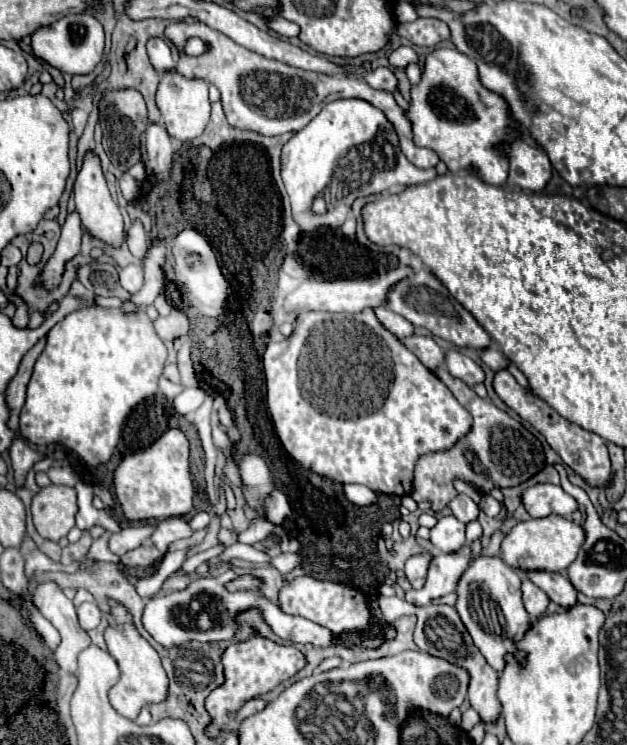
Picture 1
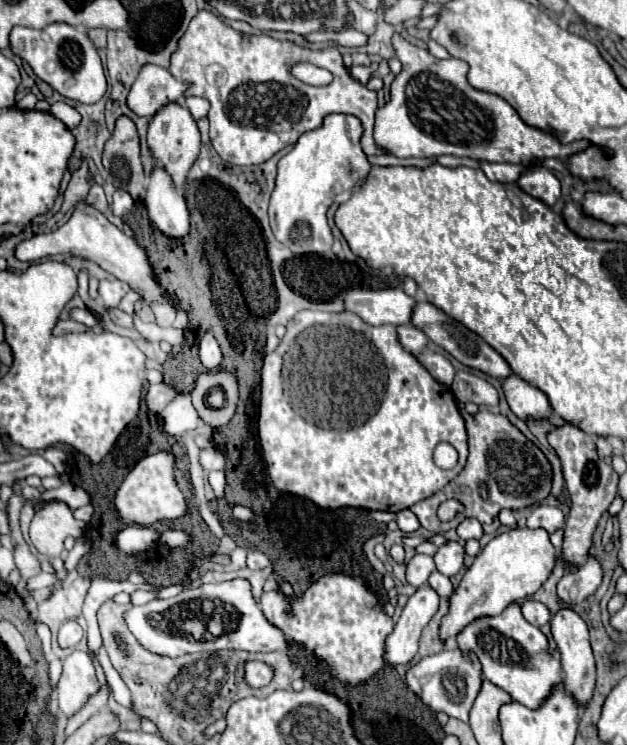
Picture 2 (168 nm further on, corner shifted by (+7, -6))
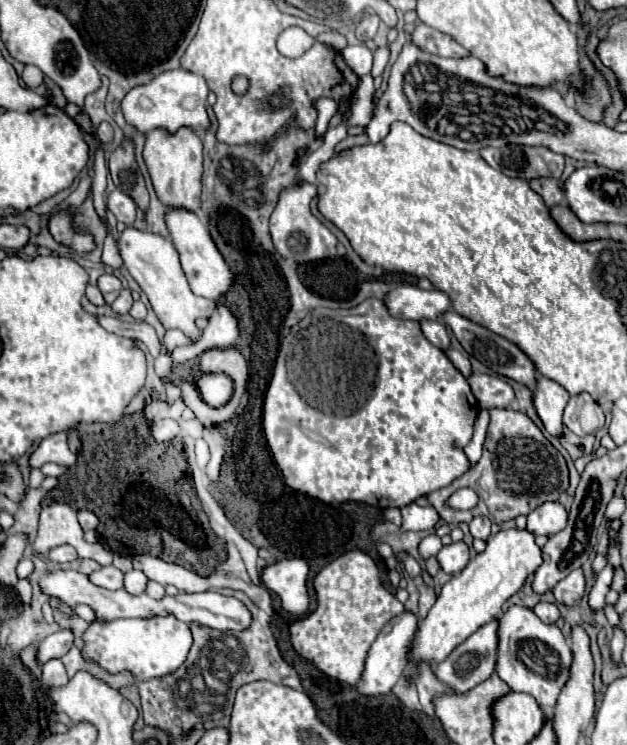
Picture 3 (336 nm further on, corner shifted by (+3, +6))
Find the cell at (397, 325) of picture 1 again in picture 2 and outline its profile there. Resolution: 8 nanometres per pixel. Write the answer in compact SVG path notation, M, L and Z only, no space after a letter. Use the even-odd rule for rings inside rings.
M399 326L399 340L403 344L405 350L409 350L411 354L419 354L427 350L427 336L423 334L423 330L409 326Z

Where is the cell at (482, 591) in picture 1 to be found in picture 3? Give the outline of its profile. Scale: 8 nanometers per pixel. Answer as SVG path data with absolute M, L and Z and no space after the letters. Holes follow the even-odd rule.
M511 606L499 618L497 628L497 676L513 690L531 694L543 710L553 710L555 700L567 682L571 666L571 648L555 624L545 624L531 608Z

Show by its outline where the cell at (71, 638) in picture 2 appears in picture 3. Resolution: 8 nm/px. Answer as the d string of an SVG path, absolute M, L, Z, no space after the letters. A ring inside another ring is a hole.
M61 628L57 632L53 632L51 636L47 636L41 644L39 644L39 660L45 662L49 658L61 658L71 646L73 646L73 630L71 628Z

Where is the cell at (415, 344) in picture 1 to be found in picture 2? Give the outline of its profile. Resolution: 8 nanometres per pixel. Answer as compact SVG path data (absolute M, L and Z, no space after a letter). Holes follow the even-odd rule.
M423 352L423 354L419 354L417 358L419 358L419 362L431 372L431 376L433 376L435 380L439 380L441 384L447 384L447 386L453 382L453 378L455 378L455 368L453 368L453 364L451 364L445 356L435 354L435 352Z

